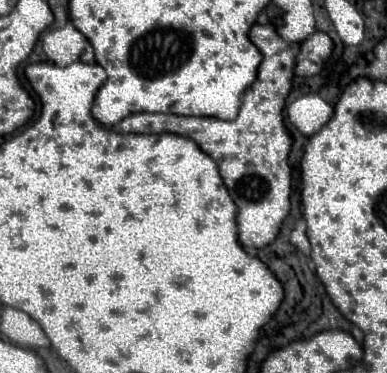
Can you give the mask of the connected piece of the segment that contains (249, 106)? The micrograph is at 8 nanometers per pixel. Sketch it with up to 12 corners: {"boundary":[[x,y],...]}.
{"boundary":[[274,25],[234,121],[134,113],[118,133],[194,139],[238,205],[246,249],[290,213],[284,105],[300,43]]}

